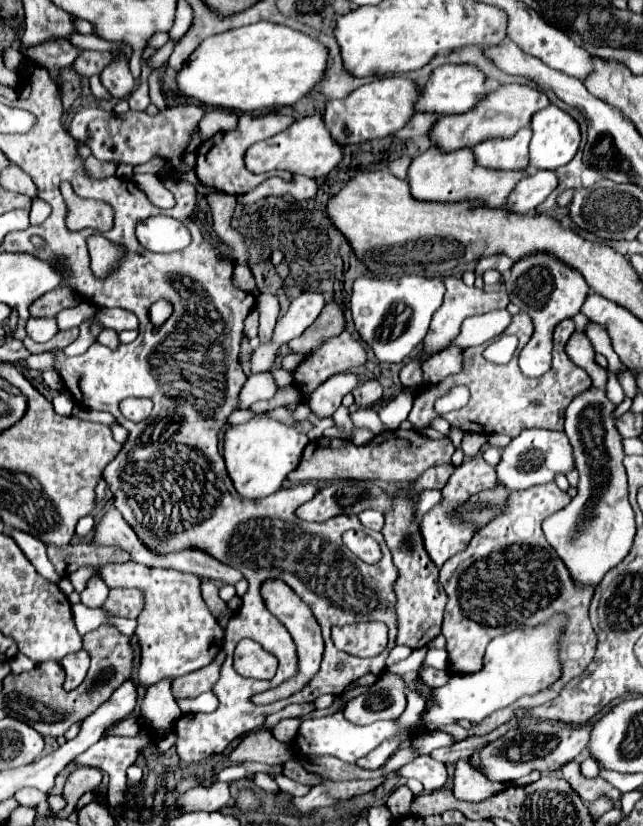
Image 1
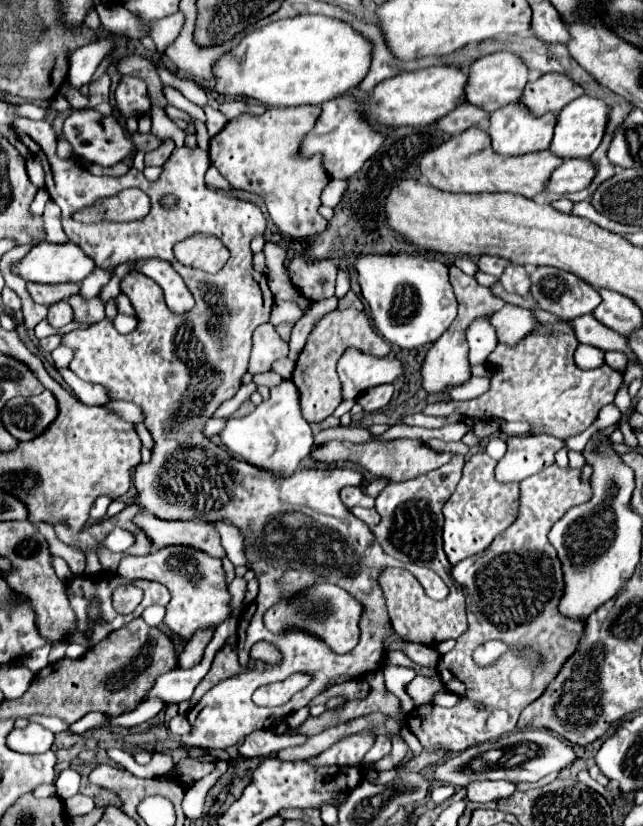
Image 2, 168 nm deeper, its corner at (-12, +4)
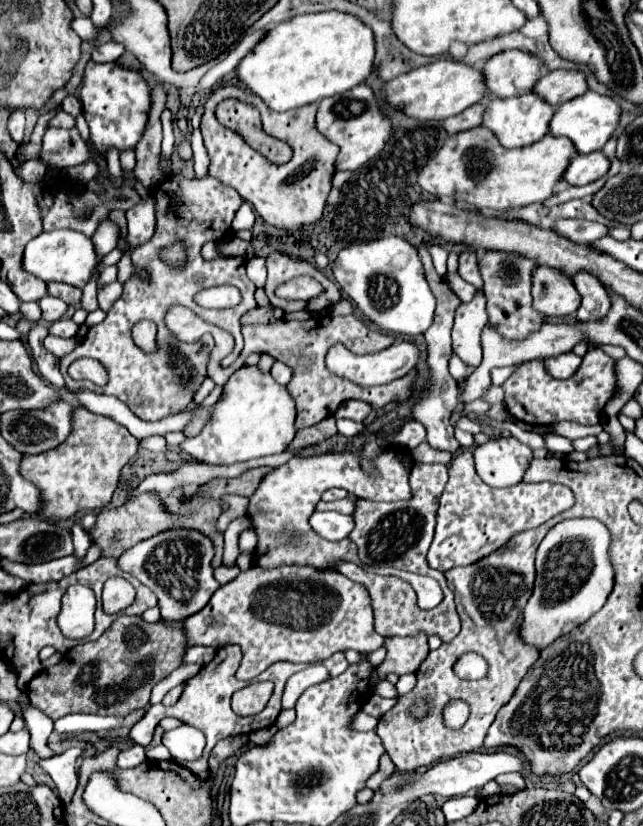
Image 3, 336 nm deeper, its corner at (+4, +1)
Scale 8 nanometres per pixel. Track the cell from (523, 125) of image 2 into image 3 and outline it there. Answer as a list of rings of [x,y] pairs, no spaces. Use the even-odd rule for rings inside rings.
[[[534,92],[512,96],[512,98],[496,98],[488,104],[488,112],[484,114],[484,126],[496,132],[500,144],[504,144],[506,148],[520,148],[520,146],[534,144],[536,140],[542,140],[548,134],[550,130],[548,126],[554,112],[556,108]]]

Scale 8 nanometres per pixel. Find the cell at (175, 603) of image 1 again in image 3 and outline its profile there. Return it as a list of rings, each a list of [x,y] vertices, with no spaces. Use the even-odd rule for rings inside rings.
[[[170,528],[124,552],[120,556],[120,568],[134,574],[156,594],[162,620],[178,622],[202,610],[218,590],[220,584],[212,576],[212,558],[214,544],[208,540],[208,536],[192,528]]]

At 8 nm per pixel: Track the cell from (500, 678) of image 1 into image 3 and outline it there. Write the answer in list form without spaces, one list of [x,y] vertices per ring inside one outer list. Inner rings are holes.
[[[468,652],[458,659],[454,671],[461,679],[478,680],[486,675],[488,664],[479,654]]]

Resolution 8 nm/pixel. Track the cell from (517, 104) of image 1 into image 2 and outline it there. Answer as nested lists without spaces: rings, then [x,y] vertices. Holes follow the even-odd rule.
[[[546,73],[536,81],[526,83],[518,103],[540,117],[544,113],[558,113],[564,105],[568,105],[582,93],[584,91],[566,75]]]

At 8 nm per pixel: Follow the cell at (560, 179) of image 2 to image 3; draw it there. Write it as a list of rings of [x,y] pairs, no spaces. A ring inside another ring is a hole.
[[[604,152],[578,154],[572,158],[568,172],[564,172],[564,180],[572,186],[584,186],[588,182],[602,178],[608,170],[610,170],[610,160],[604,156]]]

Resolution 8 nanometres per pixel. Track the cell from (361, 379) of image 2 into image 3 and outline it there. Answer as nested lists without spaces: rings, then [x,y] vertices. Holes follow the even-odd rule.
[[[406,340],[396,342],[396,344],[392,344],[392,346],[386,348],[386,350],[380,350],[380,352],[374,352],[374,354],[366,354],[366,356],[352,354],[352,352],[348,352],[342,344],[336,344],[336,346],[328,352],[326,364],[328,364],[328,368],[330,368],[334,374],[338,374],[338,376],[342,376],[342,378],[348,378],[348,380],[352,380],[352,382],[356,382],[356,384],[360,384],[360,386],[372,386],[372,384],[388,384],[388,382],[392,382],[392,380],[396,380],[396,378],[406,376],[406,374],[416,366],[418,358],[420,358],[418,346],[416,346],[414,342],[406,342]]]

